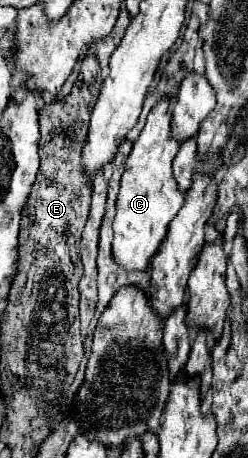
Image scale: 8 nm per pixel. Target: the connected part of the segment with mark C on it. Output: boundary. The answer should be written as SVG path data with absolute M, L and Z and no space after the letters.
M162 98L150 110L146 126L134 142L130 156L126 158L126 170L120 180L116 216L112 226L112 252L116 264L126 270L144 270L148 266L148 260L158 252L162 240L166 238L168 224L174 220L184 204L184 198L178 192L178 184L172 176L172 160L180 148L180 142L172 138L170 102L170 98Z

